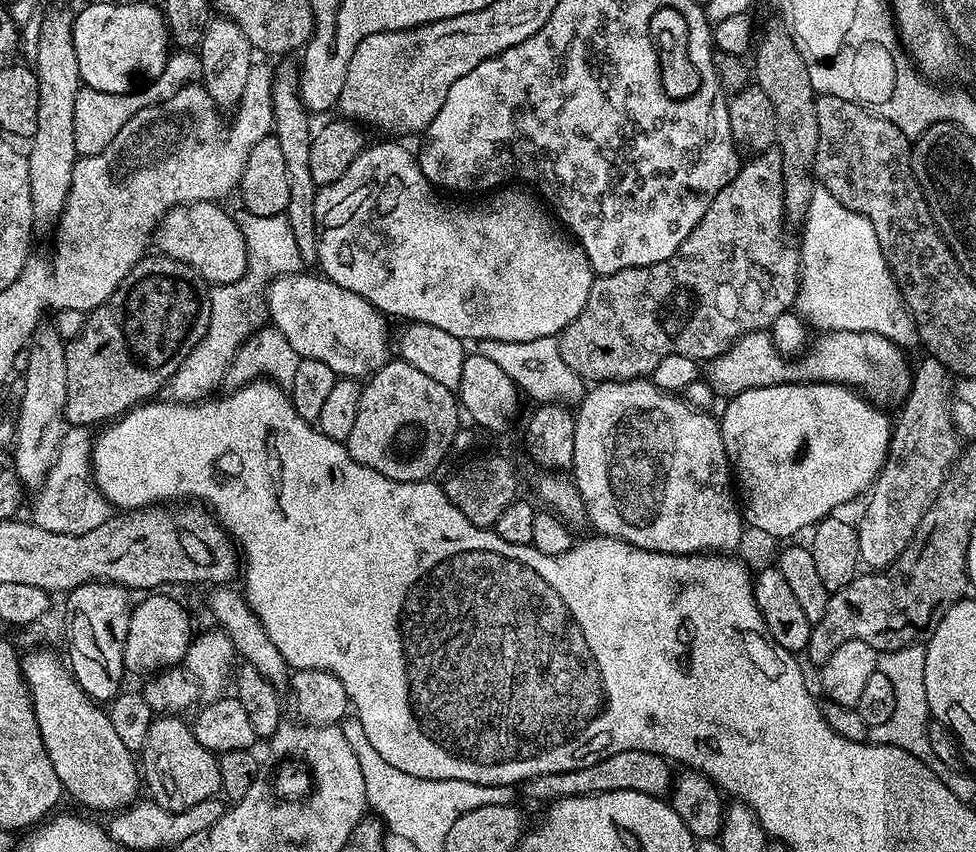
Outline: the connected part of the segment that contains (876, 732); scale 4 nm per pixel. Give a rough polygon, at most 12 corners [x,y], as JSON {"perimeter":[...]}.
{"perimeter":[[925,645],[879,653],[894,714],[871,743],[898,746],[951,785],[928,737]]}

